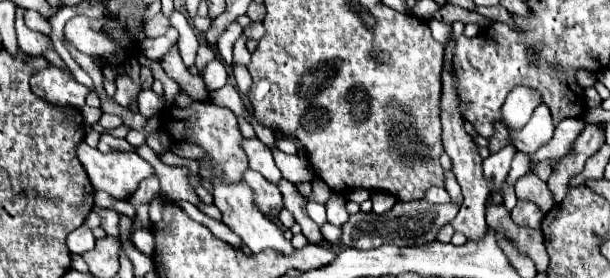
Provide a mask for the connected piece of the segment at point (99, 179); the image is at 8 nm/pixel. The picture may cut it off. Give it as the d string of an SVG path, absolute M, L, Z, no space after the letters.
M82 142L78 154L92 186L118 200L130 196L138 188L140 180L154 174L154 168L134 152L102 154Z

